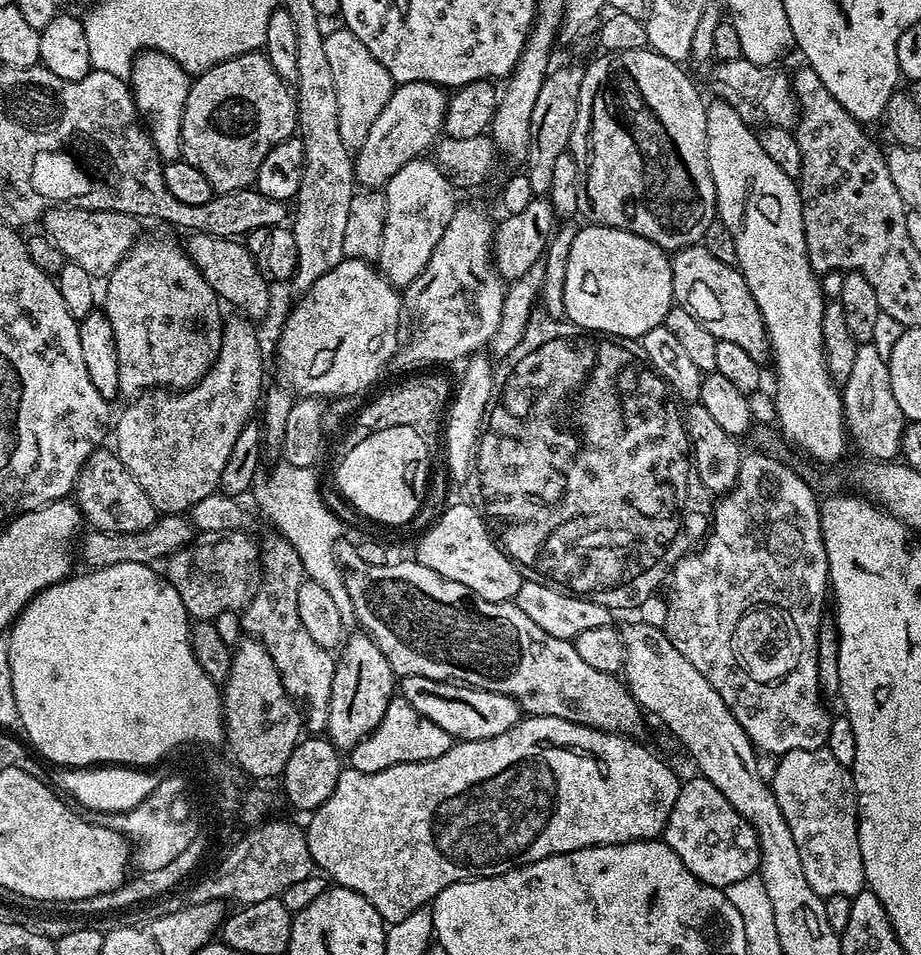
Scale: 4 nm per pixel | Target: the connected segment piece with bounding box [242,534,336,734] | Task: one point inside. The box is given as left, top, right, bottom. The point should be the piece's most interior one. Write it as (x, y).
(307, 670)

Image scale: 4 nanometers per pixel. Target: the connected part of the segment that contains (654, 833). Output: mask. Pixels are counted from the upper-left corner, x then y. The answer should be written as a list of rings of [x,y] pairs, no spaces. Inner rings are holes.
[[[525,715],[510,730],[506,730],[506,734],[498,734],[494,738],[486,738],[485,740],[462,740],[453,743],[450,750],[446,750],[446,754],[442,754],[442,758],[434,758],[430,762],[406,762],[398,766],[390,766],[386,770],[378,770],[374,774],[362,774],[358,770],[354,770],[351,766],[345,767],[338,778],[338,786],[334,786],[334,794],[330,794],[330,798],[326,798],[326,802],[322,802],[322,806],[318,806],[315,812],[307,817],[306,835],[308,838],[308,849],[310,850],[310,858],[313,865],[325,877],[333,876],[335,883],[341,888],[349,888],[358,894],[362,894],[362,898],[366,898],[378,910],[378,914],[389,925],[402,922],[402,918],[406,918],[410,914],[414,914],[414,910],[431,905],[437,894],[446,886],[450,886],[454,882],[462,882],[463,880],[477,880],[480,876],[497,876],[503,872],[510,871],[511,868],[520,868],[524,864],[533,864],[547,856],[557,856],[563,852],[573,852],[579,848],[589,848],[591,844],[625,844],[631,840],[655,840],[664,831],[664,824],[670,818],[670,810],[674,810],[674,802],[680,793],[681,777],[676,777],[676,772],[664,760],[659,760],[654,753],[648,748],[643,748],[636,741],[636,738],[629,738],[627,735],[618,732],[603,732],[597,728],[591,728],[585,724],[575,724],[566,718],[554,718],[553,716],[529,716]]]

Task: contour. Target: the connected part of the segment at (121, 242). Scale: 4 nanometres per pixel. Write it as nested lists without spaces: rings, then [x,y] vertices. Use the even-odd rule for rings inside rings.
[[[52,206],[42,217],[43,235],[52,240],[69,264],[82,266],[93,278],[107,278],[141,235],[141,221],[124,212],[97,212],[79,206]]]

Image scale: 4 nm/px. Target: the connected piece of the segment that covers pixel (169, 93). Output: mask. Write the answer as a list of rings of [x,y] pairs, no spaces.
[[[141,51],[132,63],[130,75],[132,100],[136,104],[137,113],[144,127],[148,129],[148,137],[154,142],[161,161],[181,159],[180,131],[189,83],[189,73],[164,52]]]

